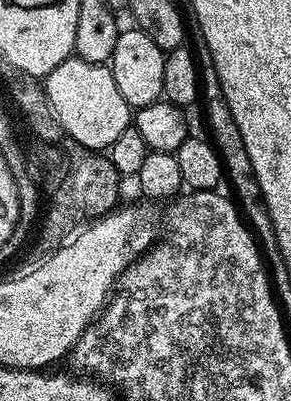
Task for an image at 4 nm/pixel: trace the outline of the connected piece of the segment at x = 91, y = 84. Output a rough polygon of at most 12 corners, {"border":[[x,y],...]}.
{"border":[[71,57],[43,80],[47,102],[86,152],[131,125],[112,70]]}

